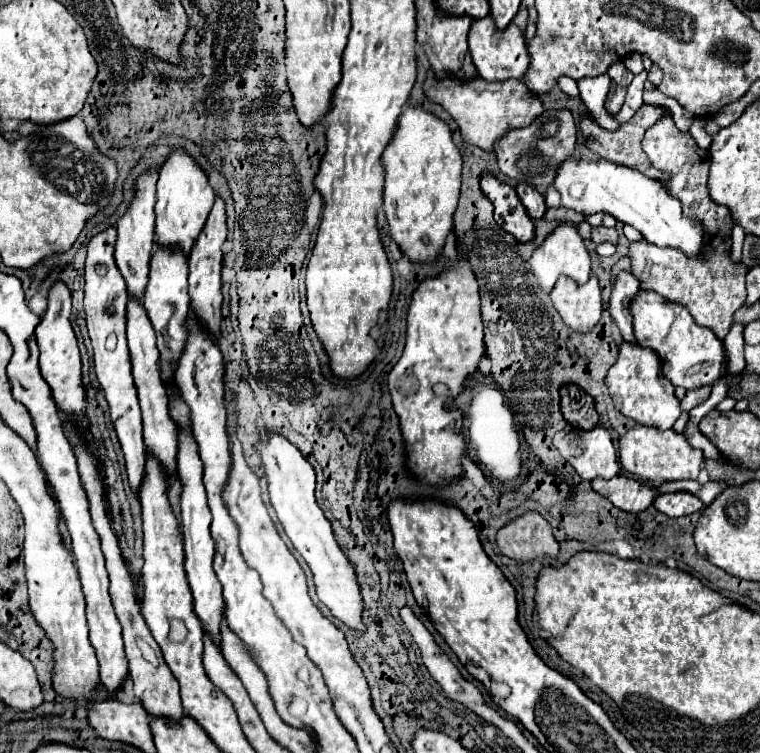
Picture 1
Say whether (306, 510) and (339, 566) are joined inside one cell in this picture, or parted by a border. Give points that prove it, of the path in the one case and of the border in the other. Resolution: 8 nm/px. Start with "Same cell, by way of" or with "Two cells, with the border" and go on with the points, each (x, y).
Same cell, by way of (325, 538)

